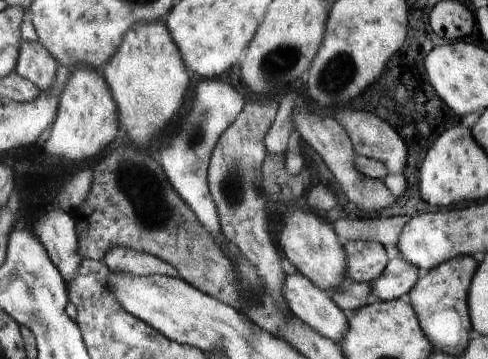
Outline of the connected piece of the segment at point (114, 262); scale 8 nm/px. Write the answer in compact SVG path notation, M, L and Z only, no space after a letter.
M113 249L104 261L116 270L123 269L125 272L141 276L165 275L168 277L178 277L178 272L167 264L146 252L136 252L134 250Z

